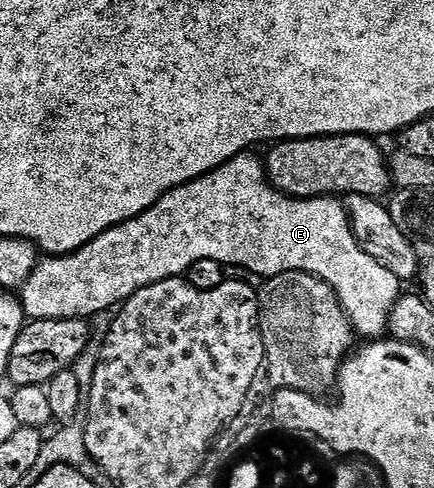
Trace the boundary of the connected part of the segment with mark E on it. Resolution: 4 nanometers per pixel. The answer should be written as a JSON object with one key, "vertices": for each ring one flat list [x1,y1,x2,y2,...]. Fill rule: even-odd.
{"vertices":[[237,154,220,168,168,191,152,208,96,236,96,240,84,244,75,254,43,257,20,291,25,317,90,320,96,313,121,307,140,288,185,275,185,270,192,269,197,262,219,262,222,266,239,266,250,274,259,274,262,280,284,272,304,272,323,278,336,292,348,320,354,325,355,335,363,334,366,340,381,339,390,325,392,308,403,293,403,283,360,248,346,207,337,197,287,198,266,179,263,159,252,155]]}

